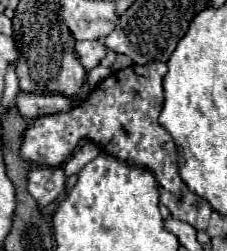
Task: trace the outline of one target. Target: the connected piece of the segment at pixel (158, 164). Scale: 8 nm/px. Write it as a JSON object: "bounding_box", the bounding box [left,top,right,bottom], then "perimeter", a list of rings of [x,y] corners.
{"bounding_box":[21,61,211,229],"perimeter":[[[161,61],[149,65],[131,65],[127,69],[115,71],[111,77],[103,79],[87,101],[77,105],[75,109],[59,115],[39,117],[31,129],[25,131],[25,139],[21,145],[21,157],[37,163],[59,167],[69,159],[77,141],[83,137],[99,143],[99,147],[121,161],[147,167],[153,171],[159,183],[161,203],[171,211],[173,219],[185,221],[195,229],[207,229],[211,217],[211,205],[201,197],[195,197],[177,169],[177,147],[173,137],[165,127],[159,125],[157,117],[163,109],[163,77],[167,73],[167,65]]]}

